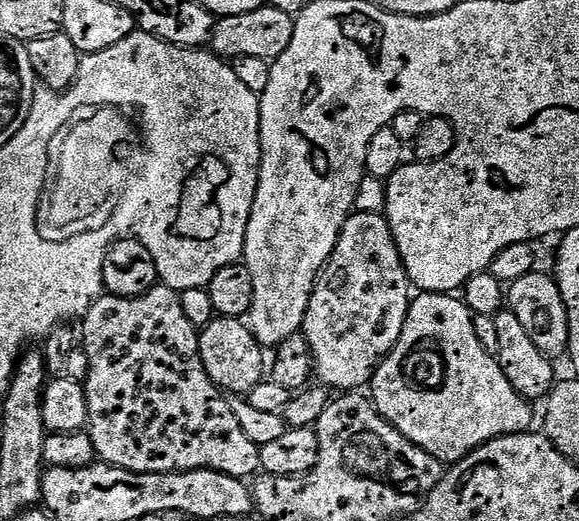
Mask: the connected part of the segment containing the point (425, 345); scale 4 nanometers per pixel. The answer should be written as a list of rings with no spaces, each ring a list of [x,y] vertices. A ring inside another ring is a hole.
[[[422,292],[410,302],[408,318],[398,339],[398,345],[382,361],[374,372],[372,401],[379,414],[404,438],[408,438],[420,450],[432,454],[443,465],[453,466],[474,452],[480,445],[498,436],[511,436],[517,432],[529,432],[534,412],[517,390],[508,382],[497,359],[476,338],[475,313],[465,299],[454,294]]]

